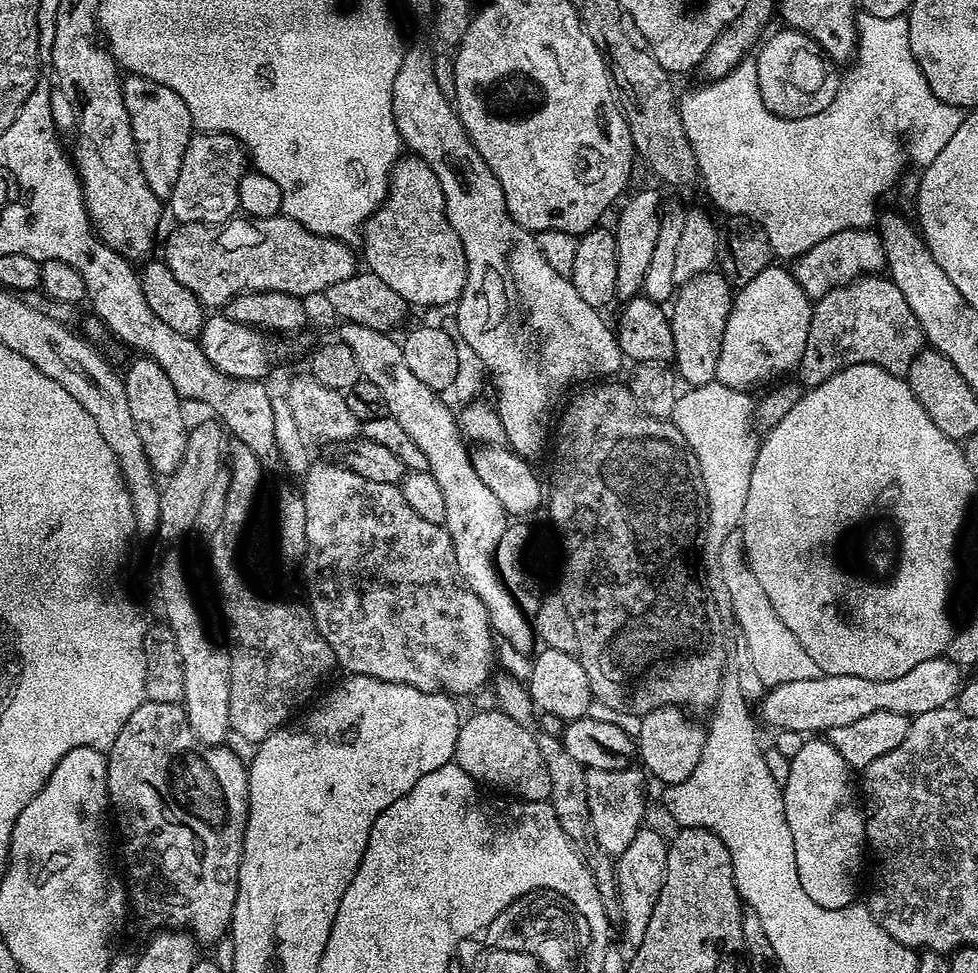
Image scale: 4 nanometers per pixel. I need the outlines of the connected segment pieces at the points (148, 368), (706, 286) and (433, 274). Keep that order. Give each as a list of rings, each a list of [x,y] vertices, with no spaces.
[[[145,356],[135,358],[123,377],[130,414],[133,415],[148,464],[157,475],[166,478],[181,465],[186,454],[190,428],[189,425],[186,426],[184,418],[184,402],[165,370],[157,362]]]
[[[719,270],[702,272],[679,285],[670,304],[670,319],[674,334],[674,368],[679,379],[685,380],[685,385],[702,385],[716,380],[722,338],[726,334],[733,299],[733,285]]]
[[[404,154],[397,160],[396,165],[392,168],[392,176],[388,180],[388,196],[384,199],[384,203],[376,209],[376,212],[364,221],[363,236],[364,256],[362,252],[362,260],[363,263],[364,260],[368,263],[365,264],[367,271],[382,278],[382,282],[386,282],[386,286],[390,286],[390,290],[394,290],[394,294],[398,294],[404,299],[405,305],[421,304],[424,308],[436,308],[439,304],[455,305],[456,301],[459,300],[466,280],[466,254],[462,246],[462,238],[458,238],[454,226],[450,226],[450,218],[446,214],[446,198],[442,194],[442,182],[438,182],[438,174],[434,174],[434,170],[430,170],[430,166],[422,157],[415,154]]]

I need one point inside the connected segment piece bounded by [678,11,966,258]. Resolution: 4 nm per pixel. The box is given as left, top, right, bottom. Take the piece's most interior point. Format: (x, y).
(801, 180)

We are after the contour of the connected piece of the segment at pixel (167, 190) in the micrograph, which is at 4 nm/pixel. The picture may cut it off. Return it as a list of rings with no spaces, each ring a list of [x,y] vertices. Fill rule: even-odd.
[[[131,74],[125,75],[123,81],[126,114],[130,114],[130,130],[134,134],[142,174],[155,196],[171,197],[174,182],[178,182],[178,174],[182,170],[186,146],[194,135],[190,110],[186,110],[186,102],[182,102],[182,98],[174,94],[170,86],[162,86],[162,82]]]

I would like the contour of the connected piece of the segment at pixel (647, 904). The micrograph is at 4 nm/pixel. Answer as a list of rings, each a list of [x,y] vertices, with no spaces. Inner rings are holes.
[[[648,826],[641,827],[640,833],[626,846],[626,850],[618,857],[616,880],[620,884],[620,901],[622,902],[622,931],[632,946],[642,942],[646,934],[646,926],[650,926],[650,914],[654,914],[654,906],[660,897],[660,891],[666,878],[666,858],[668,857],[667,839],[663,840]]]

